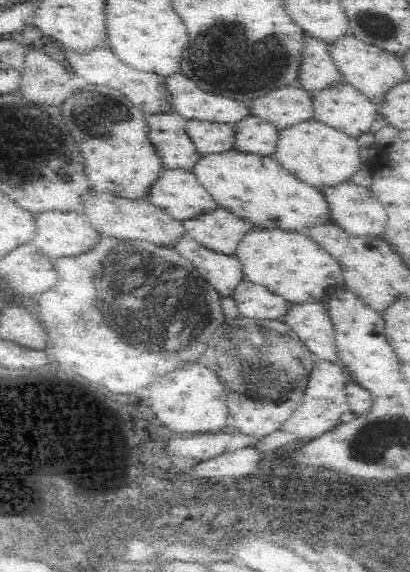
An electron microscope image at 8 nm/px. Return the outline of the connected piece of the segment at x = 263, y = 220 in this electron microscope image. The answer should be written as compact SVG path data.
M232 149L201 154L190 171L194 172L202 188L210 192L217 207L242 216L255 227L282 226L286 230L305 230L315 223L332 221L330 209L324 196L318 192L319 188L298 180L274 158Z

